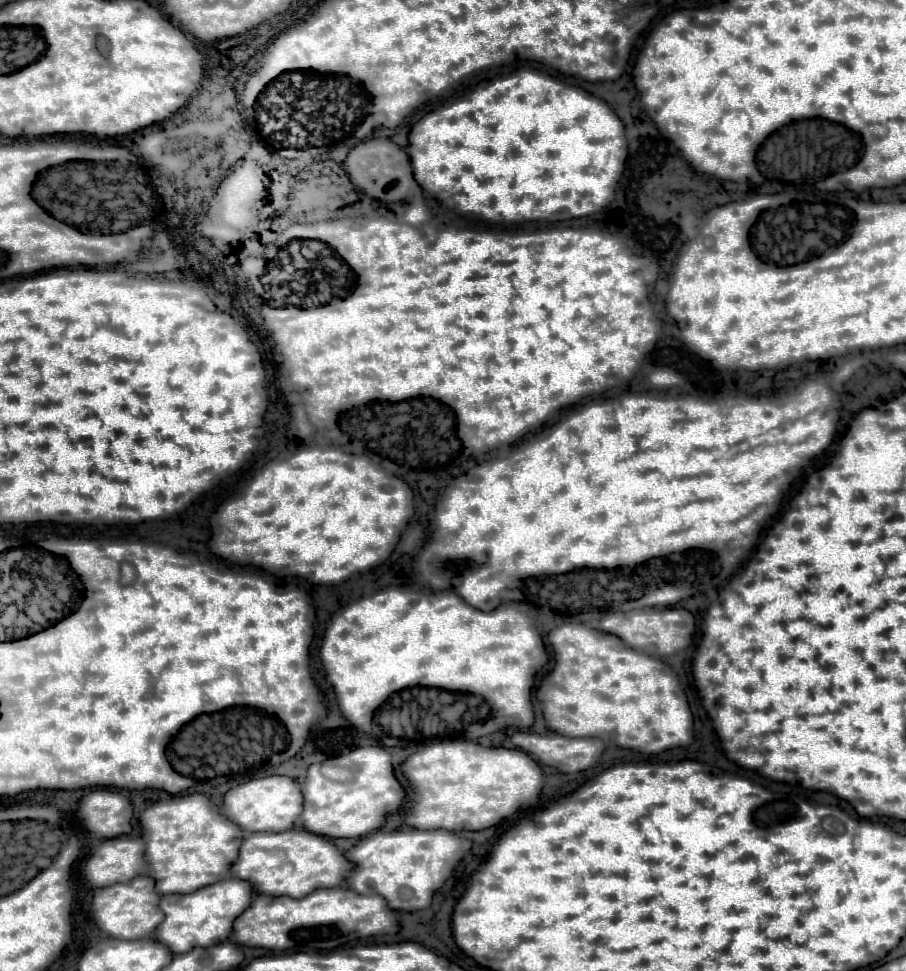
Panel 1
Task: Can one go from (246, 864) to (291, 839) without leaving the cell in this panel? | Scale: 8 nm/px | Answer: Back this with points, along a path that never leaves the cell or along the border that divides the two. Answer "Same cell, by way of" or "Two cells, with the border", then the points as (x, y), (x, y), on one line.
Same cell, by way of (247, 864), (247, 857), (245, 847)

